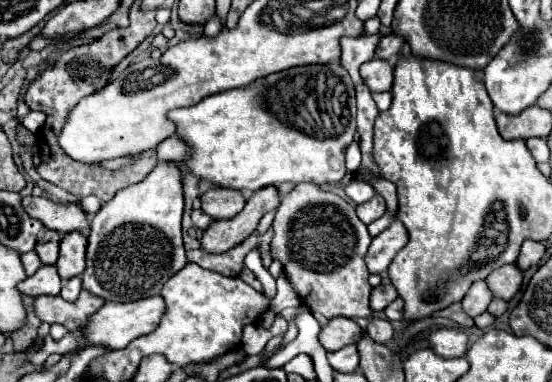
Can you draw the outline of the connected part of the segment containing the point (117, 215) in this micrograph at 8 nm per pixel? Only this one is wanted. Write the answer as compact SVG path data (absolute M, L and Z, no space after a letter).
M158 162L142 182L120 190L92 218L82 286L114 302L158 296L166 280L186 266L180 230L182 210L182 170L176 162Z

